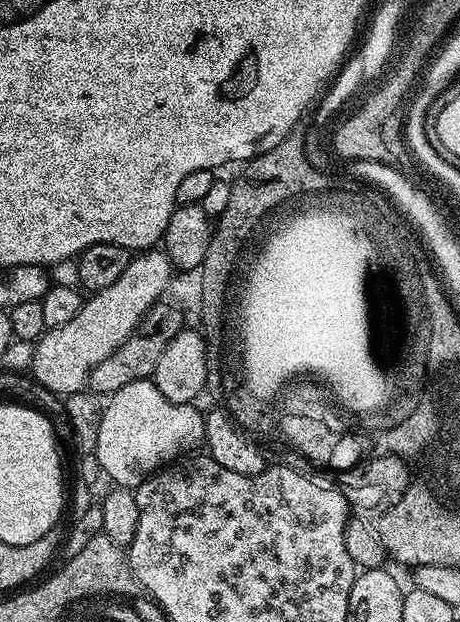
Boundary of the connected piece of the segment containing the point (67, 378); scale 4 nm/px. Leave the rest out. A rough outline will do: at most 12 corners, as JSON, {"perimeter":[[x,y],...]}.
{"perimeter":[[147,249],[80,313],[34,344],[46,391],[83,390],[167,294],[165,250]]}

